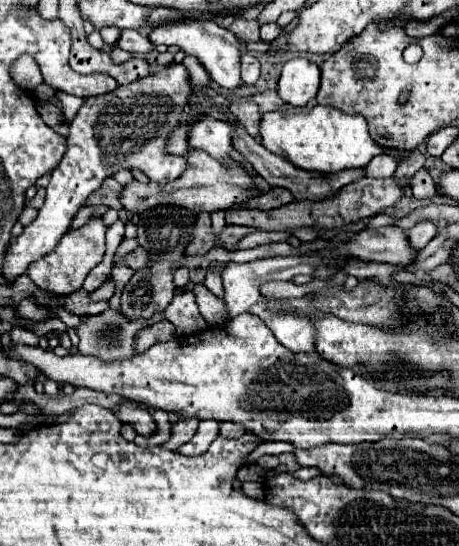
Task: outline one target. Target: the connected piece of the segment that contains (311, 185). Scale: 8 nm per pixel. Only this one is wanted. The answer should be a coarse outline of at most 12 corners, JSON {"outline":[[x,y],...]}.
{"outline":[[228,114],[234,148],[270,184],[294,200],[324,200],[366,176],[362,170],[334,174],[300,170],[268,152]]}

